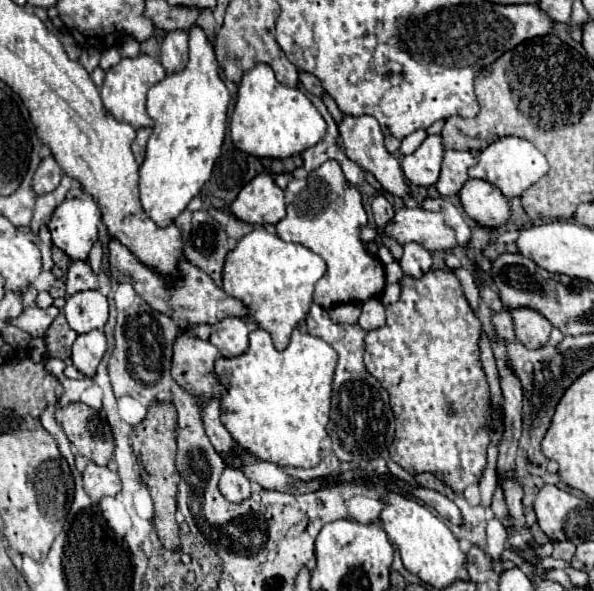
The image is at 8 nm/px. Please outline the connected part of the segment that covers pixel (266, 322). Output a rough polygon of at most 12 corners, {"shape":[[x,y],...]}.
{"shape":[[254,229],[228,251],[222,289],[284,349],[324,259]]}

